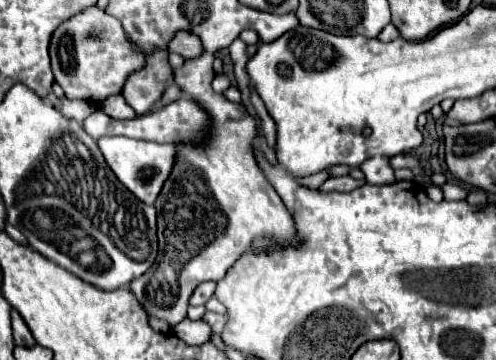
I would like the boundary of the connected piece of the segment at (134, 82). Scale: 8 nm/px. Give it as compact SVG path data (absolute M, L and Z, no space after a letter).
M132 42L132 48L144 56L144 68L132 72L122 88L122 96L134 108L136 116L142 116L150 110L150 106L160 98L166 80L172 76L172 68L168 64L168 52L156 48L154 52L146 54Z

